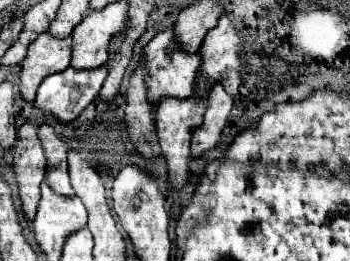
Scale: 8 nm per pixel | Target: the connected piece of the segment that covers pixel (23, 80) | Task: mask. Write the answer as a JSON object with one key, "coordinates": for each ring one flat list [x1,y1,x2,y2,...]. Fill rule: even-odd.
{"coordinates":[[48,32,38,34,38,38,30,44,28,54,22,62,22,76,20,76,20,92,24,100,34,100,40,82,70,66,70,52,72,52,72,36,68,38,54,38]]}

